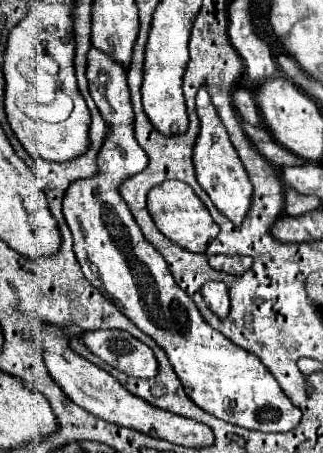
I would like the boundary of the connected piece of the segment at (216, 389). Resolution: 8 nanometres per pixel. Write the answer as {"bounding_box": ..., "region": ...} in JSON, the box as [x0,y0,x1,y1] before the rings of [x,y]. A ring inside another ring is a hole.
{"bounding_box":[64,47,302,433],"region":[[[92,47],[86,75],[92,99],[108,121],[110,133],[98,155],[100,173],[92,179],[74,181],[64,195],[64,217],[74,237],[74,253],[82,273],[142,333],[150,335],[164,349],[186,395],[200,409],[244,429],[266,433],[294,429],[302,417],[300,409],[292,405],[274,375],[256,355],[234,345],[202,319],[194,301],[176,285],[164,257],[142,237],[128,205],[118,195],[118,185],[148,165],[148,155],[136,143],[132,131],[134,113],[126,69]]]}

